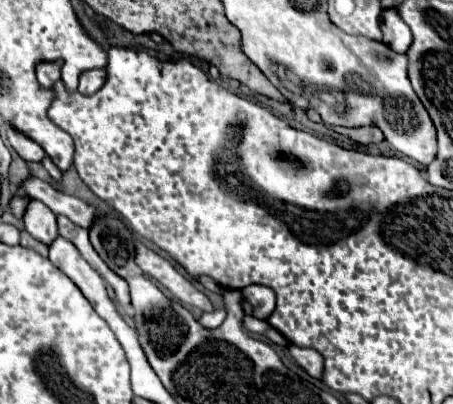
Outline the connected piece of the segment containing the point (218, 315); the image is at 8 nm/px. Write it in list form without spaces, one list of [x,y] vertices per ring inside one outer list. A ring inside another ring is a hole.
[[[217,308],[217,310],[213,310],[213,312],[207,312],[207,314],[203,314],[203,316],[199,318],[199,322],[201,322],[205,328],[217,328],[217,326],[223,324],[223,320],[225,320],[225,310],[223,310],[223,308]]]

